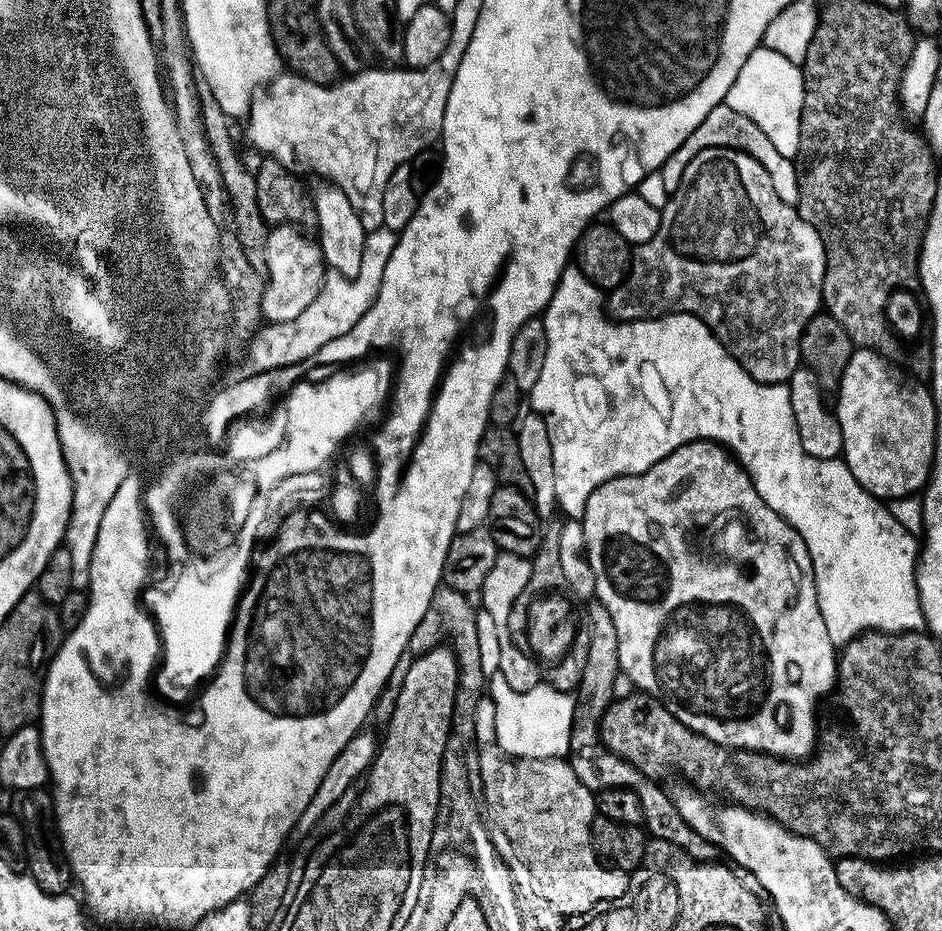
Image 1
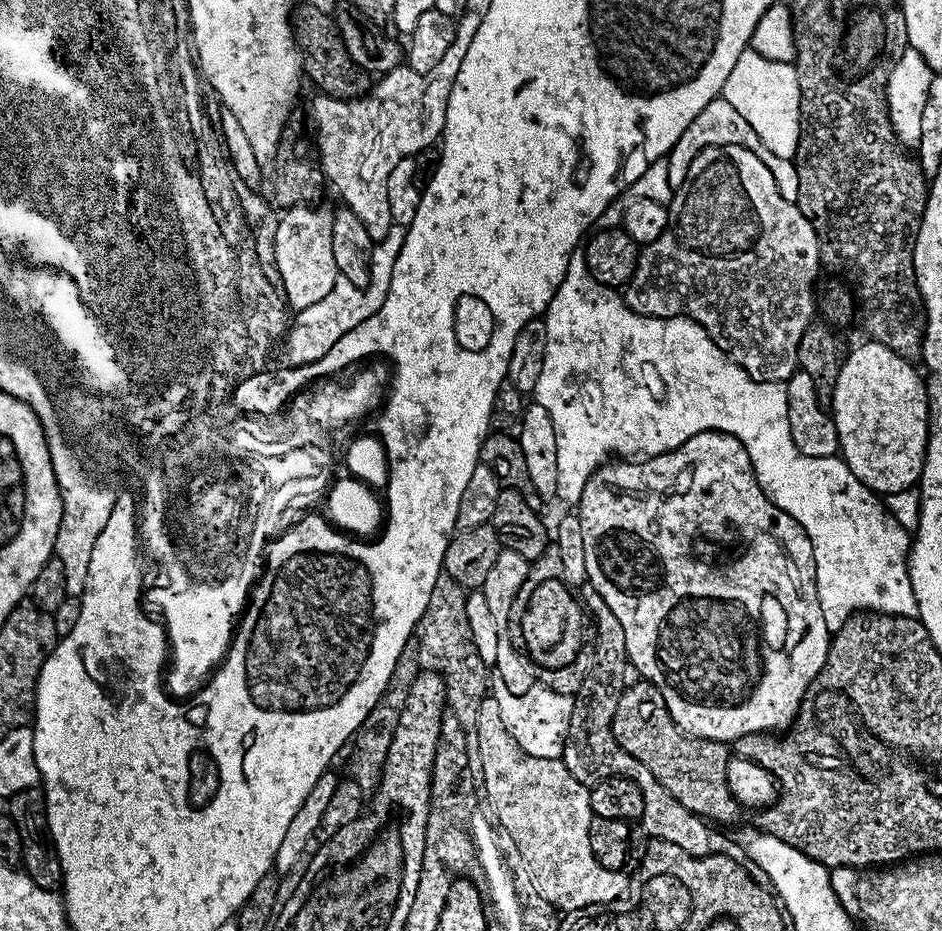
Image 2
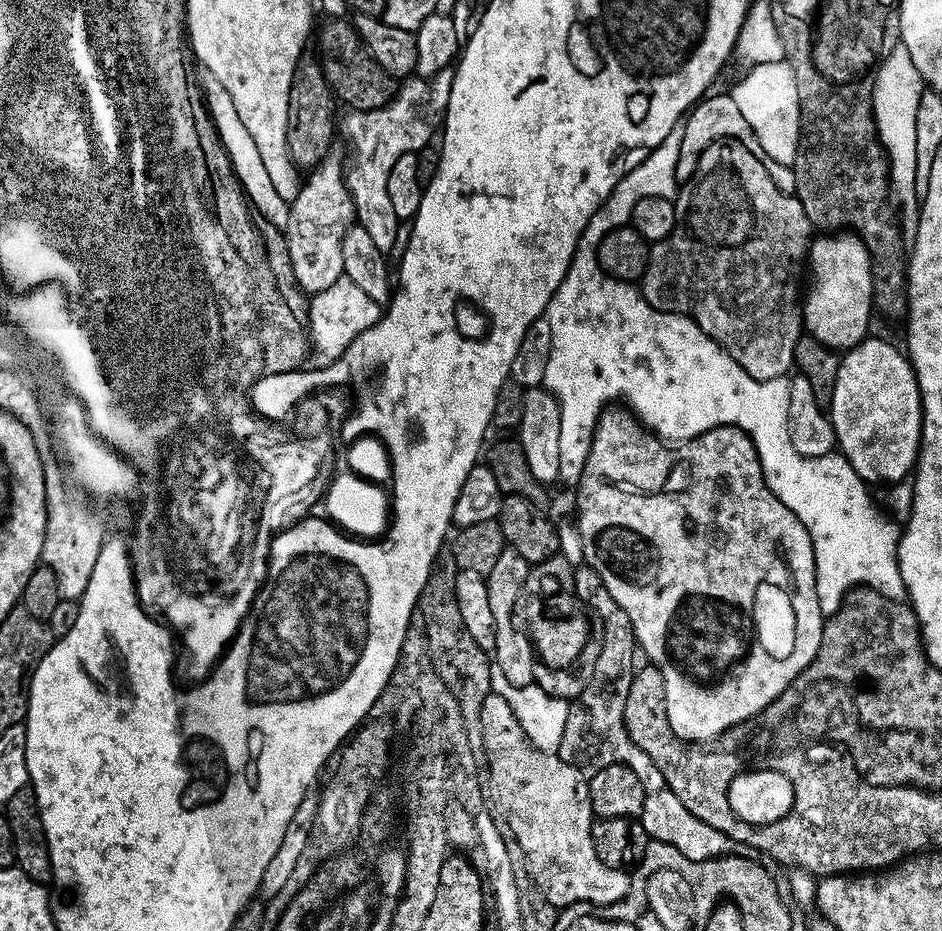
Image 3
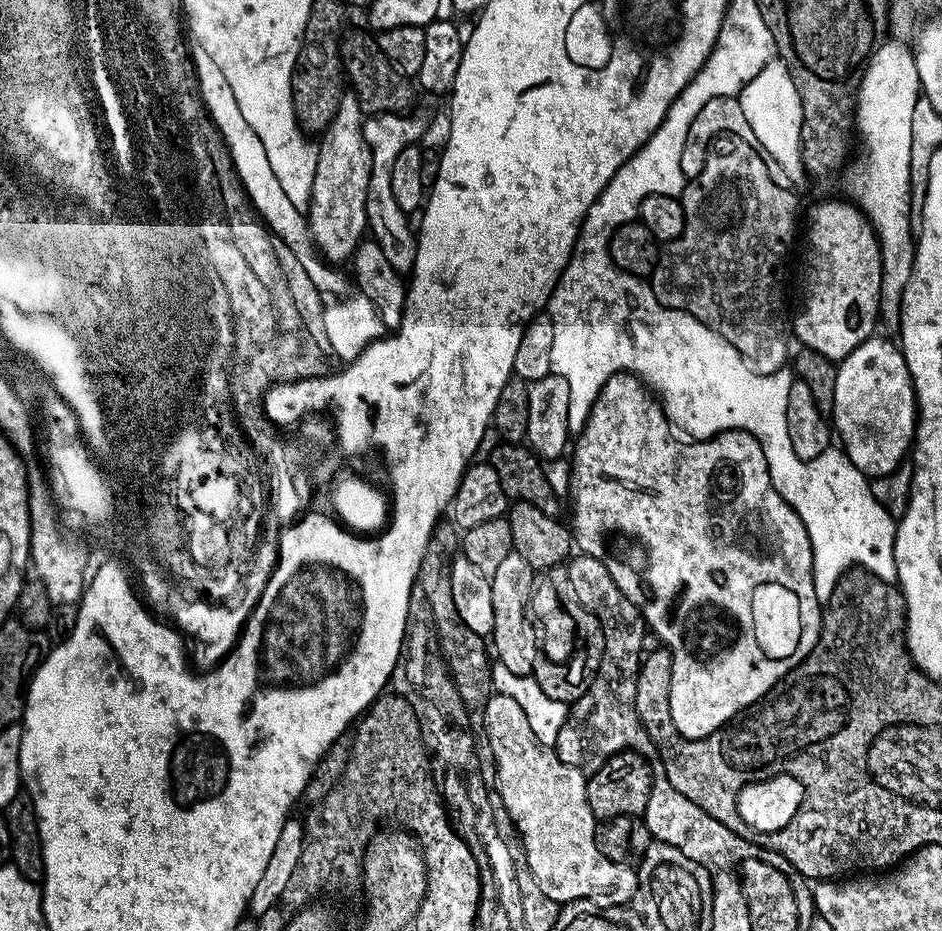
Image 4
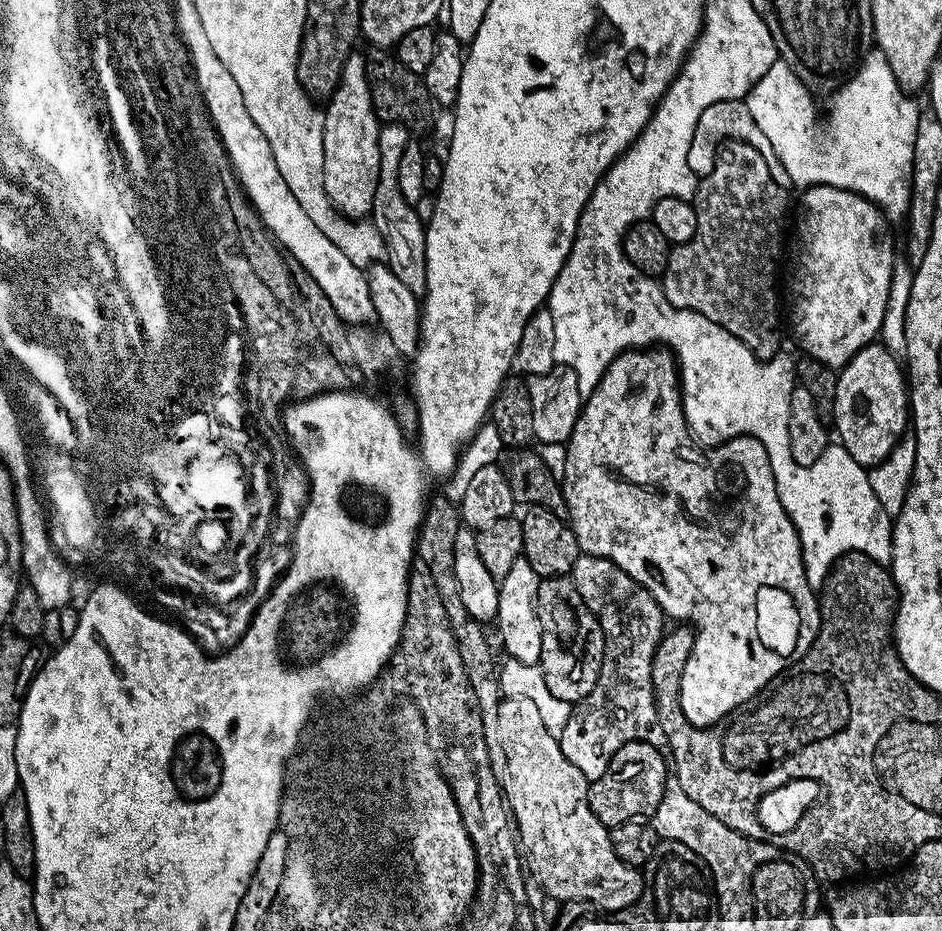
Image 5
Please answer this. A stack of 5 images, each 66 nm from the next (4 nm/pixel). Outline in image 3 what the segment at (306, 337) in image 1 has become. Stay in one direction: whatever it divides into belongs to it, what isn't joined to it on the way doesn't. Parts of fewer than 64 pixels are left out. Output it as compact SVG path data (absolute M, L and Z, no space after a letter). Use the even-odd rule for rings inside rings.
M346 278L334 282L334 286L326 290L315 293L311 300L307 305L306 332L314 352L316 348L317 354L325 356L323 359L328 362L340 357L348 349L350 342L354 342L354 338L362 334L362 330L370 330L370 326L377 324L382 315L382 306L364 291L358 290L358 286Z

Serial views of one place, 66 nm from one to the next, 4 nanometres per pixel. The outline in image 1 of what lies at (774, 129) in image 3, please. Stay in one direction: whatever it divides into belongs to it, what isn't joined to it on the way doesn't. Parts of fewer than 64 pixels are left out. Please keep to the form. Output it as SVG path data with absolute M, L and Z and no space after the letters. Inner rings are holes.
M766 47L756 48L742 62L734 86L730 86L726 103L731 109L750 118L756 124L761 136L770 138L774 150L783 156L795 157L800 149L800 111L804 105L804 74L801 65L782 58L778 50Z

